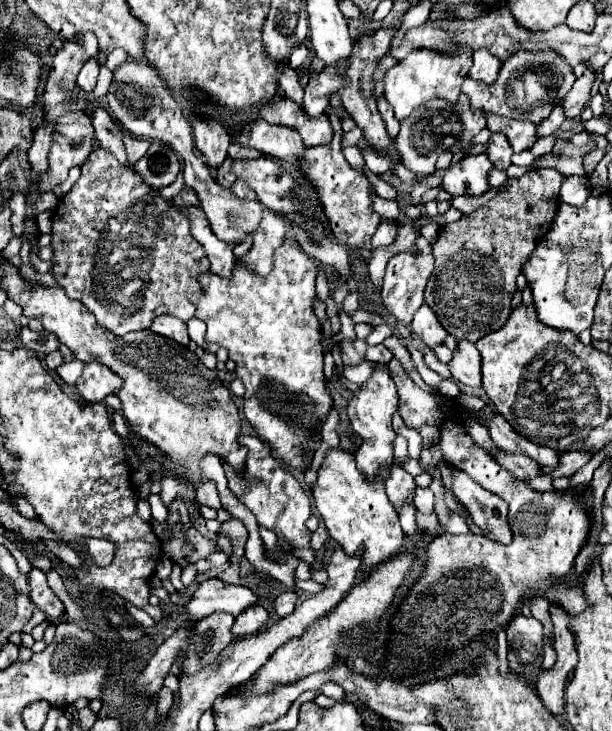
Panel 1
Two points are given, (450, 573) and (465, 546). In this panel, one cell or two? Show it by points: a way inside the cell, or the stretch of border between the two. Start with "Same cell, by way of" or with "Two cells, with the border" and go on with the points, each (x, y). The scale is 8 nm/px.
Same cell, by way of (456, 559)

